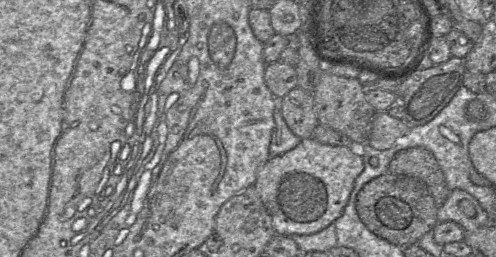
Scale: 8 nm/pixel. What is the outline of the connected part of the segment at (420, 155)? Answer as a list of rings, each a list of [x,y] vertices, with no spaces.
[[[421,146],[397,152],[389,164],[388,173],[421,179],[438,207],[445,203],[451,192],[435,156],[429,149]]]

